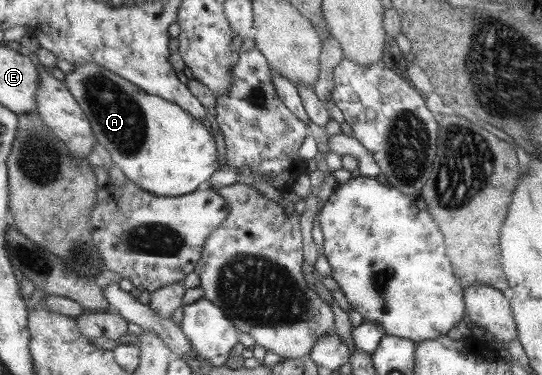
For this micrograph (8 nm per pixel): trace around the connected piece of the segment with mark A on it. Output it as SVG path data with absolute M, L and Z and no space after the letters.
M95 63L75 65L65 81L82 106L83 113L90 118L98 142L111 154L113 164L117 164L127 180L159 197L179 197L195 191L203 181L207 181L217 172L219 159L213 135L203 127L203 123L195 121L195 117L187 113L182 106L149 94L127 81L127 78L119 77L119 74L107 71Z

